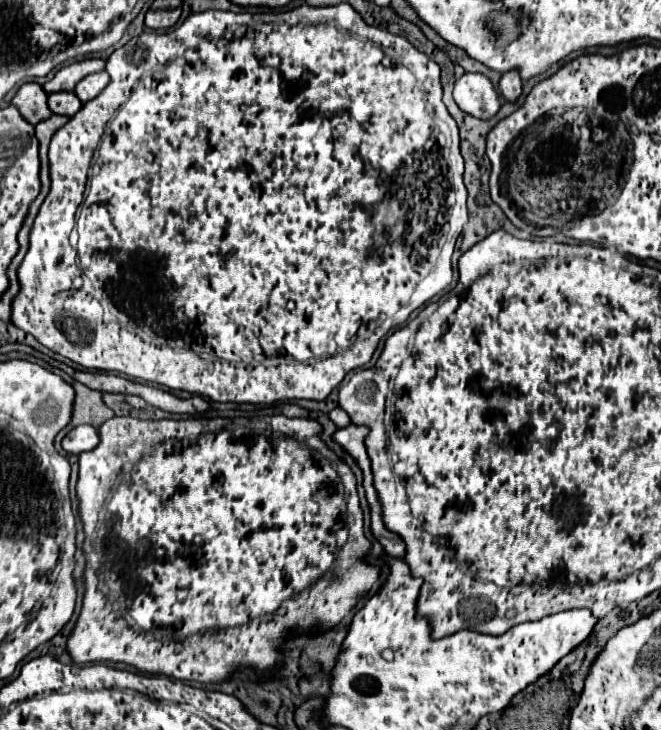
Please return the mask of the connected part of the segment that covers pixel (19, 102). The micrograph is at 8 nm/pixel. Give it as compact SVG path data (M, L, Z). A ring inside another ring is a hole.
M36 82L22 84L20 90L16 92L16 96L12 98L12 104L20 110L20 114L30 124L38 124L52 114L52 110L48 108L48 94Z

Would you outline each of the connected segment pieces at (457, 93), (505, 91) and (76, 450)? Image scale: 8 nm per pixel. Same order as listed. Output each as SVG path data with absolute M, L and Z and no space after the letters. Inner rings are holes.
M464 72L454 82L454 102L476 118L490 118L500 108L500 94L482 72Z
M504 72L502 78L500 78L500 94L514 102L522 92L522 80L518 76L518 72Z
M76 426L62 438L62 448L68 454L80 454L92 450L98 444L98 430L92 426Z

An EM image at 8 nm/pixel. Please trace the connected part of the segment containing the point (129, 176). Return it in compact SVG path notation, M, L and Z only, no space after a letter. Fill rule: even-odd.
M338 4L338 6L324 6L324 8L312 8L312 6L300 6L300 8L294 8L294 10L288 10L288 12L260 12L260 14L248 14L248 12L242 12L242 14L234 14L234 12L224 12L224 10L206 10L206 12L198 12L198 14L192 14L192 16L188 16L188 18L186 18L186 20L184 20L184 24L182 24L182 26L178 26L178 28L176 28L176 30L172 30L172 32L166 32L166 34L159 34L159 33L158 33L158 32L156 32L156 31L145 31L145 32L143 32L143 33L142 33L142 34L140 34L140 36L136 36L136 38L132 38L132 40L130 40L130 42L128 42L128 44L124 44L124 46L122 46L122 48L118 48L118 50L114 50L114 54L112 54L112 56L110 56L110 58L108 58L108 64L106 64L106 72L108 72L108 74L110 74L110 80L112 80L112 82L110 82L110 84L108 84L108 86L106 86L106 88L104 88L104 90L102 90L102 92L100 92L100 94L98 94L98 96L96 96L96 98L94 98L94 100L90 100L90 102L86 102L86 104L84 104L84 106L82 106L82 110L80 110L80 112L78 112L78 114L76 114L76 116L74 116L74 118L70 118L70 120L68 120L68 122L66 122L66 124L64 124L64 126L62 126L62 128L60 128L60 130L58 130L58 132L56 132L56 136L54 136L54 138L52 138L52 144L50 144L50 152L48 152L48 158L50 158L50 178L52 178L52 188L50 188L50 194L48 194L48 196L46 196L46 200L44 200L44 202L42 202L42 206L40 206L40 212L38 212L38 216L36 216L36 222L34 222L34 228L32 228L32 232L30 232L30 250L28 250L28 254L26 254L26 256L24 256L24 260L22 260L22 264L20 264L20 268L18 268L18 280L20 280L20 294L18 294L18 296L16 296L16 298L14 298L14 302L12 302L12 324L14 324L14 326L18 326L18 328L20 328L20 330L24 330L24 332L26 332L26 334L32 334L32 336L34 336L34 338L36 338L36 340L38 340L38 342L40 342L40 344L42 344L42 346L46 346L46 348L50 348L50 350L52 350L52 352L56 352L56 354L60 354L60 356L64 356L64 358L70 358L70 360L72 360L72 362L76 362L76 364L80 364L80 366L84 366L84 368L88 368L88 370L92 370L92 368L94 368L94 370L106 370L106 372L115 372L115 373L117 373L117 374L120 374L120 375L124 375L124 376L126 376L126 377L127 377L127 378L129 378L129 379L133 379L133 380L137 380L137 381L141 381L141 382L143 382L143 383L149 383L149 384L156 384L156 385L161 385L161 386L166 386L166 388L170 388L170 390L186 390L186 392L192 392L192 394L200 394L200 396L208 396L208 398L212 398L212 400L214 400L214 402L252 402L252 404L270 404L270 402L278 402L278 400L302 400L302 398L306 398L306 400L324 400L324 398L326 398L326 396L328 396L328 394L330 394L330 392L332 392L332 390L334 390L334 388L336 388L336 386L338 386L338 384L340 384L340 382L342 382L342 380L344 380L344 376L346 376L346 374L348 374L348 372L350 372L350 370L354 370L354 368L360 368L360 366L364 366L364 364L368 364L368 362L370 362L370 358L372 358L372 354L374 354L374 350L376 350L376 346L378 346L378 342L380 342L380 338L382 338L382 336L386 336L386 334L388 334L388 330L390 330L390 328L396 328L396 326L400 326L400 324L404 324L404 322L406 322L406 320L408 320L408 316L410 316L410 314L412 314L412 312L414 312L414 310L416 310L416 308L420 308L420 306L422 306L422 304L426 304L426 302L428 302L428 300L430 300L430 298L432 298L432 296L436 296L436 294L438 294L438 292L442 292L442 290L444 290L444 288L446 288L446 286L448 286L448 284L450 284L450 282L452 282L452 252L454 252L454 244L456 244L456 238L458 238L458 234L460 234L460 232L462 232L462 226L464 226L464 222L466 222L466 218L468 218L468 210L466 210L466 186L464 186L464 182L462 182L462 174L464 174L464 162L462 162L462 156L460 156L460 148L458 148L458 144L460 144L460 138L458 138L458 126L456 126L456 122L454 122L454 120L452 120L452 116L450 116L450 114L448 114L448 110L446 110L446 106L444 106L444 102L442 102L442 88L440 88L440 66L438 66L438 64L436 64L436 62L434 62L434 60L430 60L430 58L428 58L428 56L426 56L426 54L424 54L424 52L420 52L420 50L416 50L416 48L414 48L414 46L412 46L412 44L410 44L410 42L408 42L408 40L406 40L406 38L404 38L404 36L398 36L398 34L392 34L392 32L388 32L388 30L380 30L380 28L376 28L376 26L370 26L370 24L366 24L366 22L364 22L364 20L362 20L362 16L360 16L360 14L358 14L358 12L356 12L356 10L354 10L354 8L352 8L352 6L350 6L350 4ZM298 84L302 84L302 86L306 86L306 88L308 88L308 100L306 100L306 102L302 102L302 94L300 94L300 96L298 96L298 92L296 92L296 86L298 86ZM98 142L100 142L100 146L98 146L98 160L96 160L96 162L94 162L94 166L92 166L92 164L93 164L93 152L94 152L94 149L96 149L96 147L97 147L97 145L98 145ZM87 183L89 183L89 184L90 184L90 192L88 192L88 196L86 196L86 202L85 202L85 199L84 199L84 196L85 196L85 195L84 195L84 191L85 191L85 189L86 189L86 184L87 184ZM74 224L76 224L76 228L78 228L78 234L80 234L80 239L79 239L79 240L78 240L78 244L77 244L77 247L76 247L76 248L72 248L72 246L70 246L70 240L68 240L68 236L70 236L70 232L72 232L72 228L74 228ZM82 275L84 275L84 276L86 276L86 278L88 278L88 280L90 280L90 282L92 282L92 286L91 286L91 283L84 283L84 281L83 281L83 276L82 276Z

